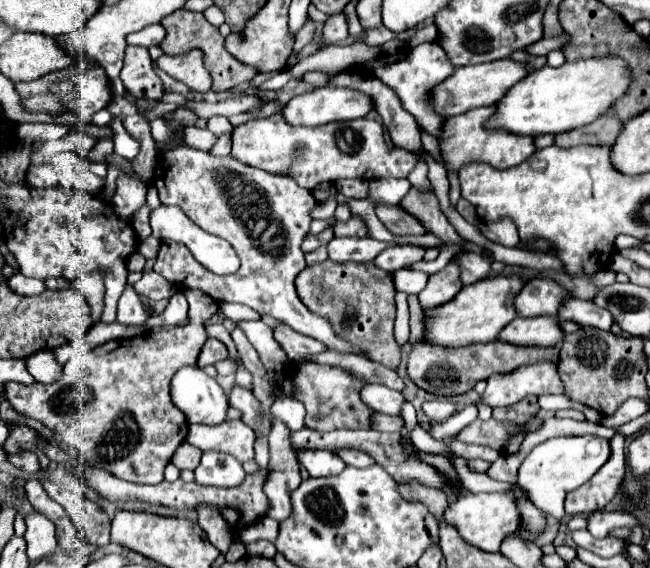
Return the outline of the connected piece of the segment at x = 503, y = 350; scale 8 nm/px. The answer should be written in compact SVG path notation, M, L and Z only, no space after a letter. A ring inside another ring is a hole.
M488 342L488 344L474 344L466 348L442 348L430 344L418 344L412 348L408 358L408 376L410 380L436 396L458 396L468 392L476 386L478 380L486 380L496 372L510 372L520 364L534 364L544 356L552 354L552 360L558 360L558 348L516 348L504 342Z

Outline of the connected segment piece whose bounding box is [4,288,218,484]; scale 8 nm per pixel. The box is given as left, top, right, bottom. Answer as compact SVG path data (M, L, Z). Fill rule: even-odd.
M192 288L180 292L190 304L188 324L146 332L148 336L110 340L92 350L78 350L64 364L62 376L52 384L34 382L22 386L8 382L4 386L8 402L18 414L50 428L54 440L66 450L76 452L86 464L136 484L162 482L166 464L188 432L184 414L170 400L170 380L180 366L196 362L208 338L204 322L218 312L216 300L208 294ZM130 418L136 434L126 426Z

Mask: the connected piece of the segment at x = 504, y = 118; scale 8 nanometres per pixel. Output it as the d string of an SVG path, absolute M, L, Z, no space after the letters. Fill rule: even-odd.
M590 58L578 62L564 62L560 68L542 66L516 82L494 106L496 112L486 120L488 130L506 130L516 136L560 134L572 128L590 124L600 114L606 114L616 98L620 98L630 84L630 72L624 60Z

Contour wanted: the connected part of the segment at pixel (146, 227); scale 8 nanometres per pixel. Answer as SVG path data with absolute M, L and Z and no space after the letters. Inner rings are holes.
M144 206L140 212L136 212L136 216L132 218L132 228L136 232L136 236L142 240L144 236L150 236L150 224L148 224L148 206Z

